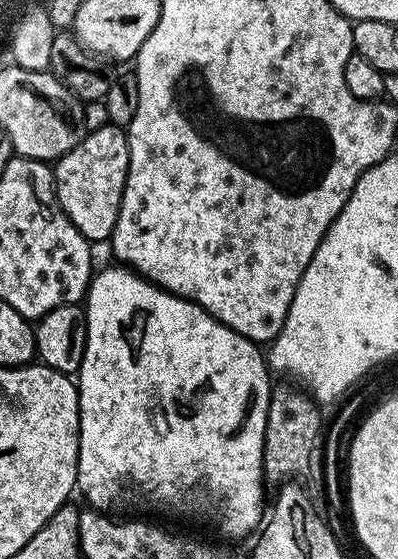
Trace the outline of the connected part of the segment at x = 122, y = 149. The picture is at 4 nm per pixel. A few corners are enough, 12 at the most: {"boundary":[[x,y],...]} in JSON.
{"boundary":[[88,132],[55,161],[56,197],[90,242],[118,222],[128,134]]}

